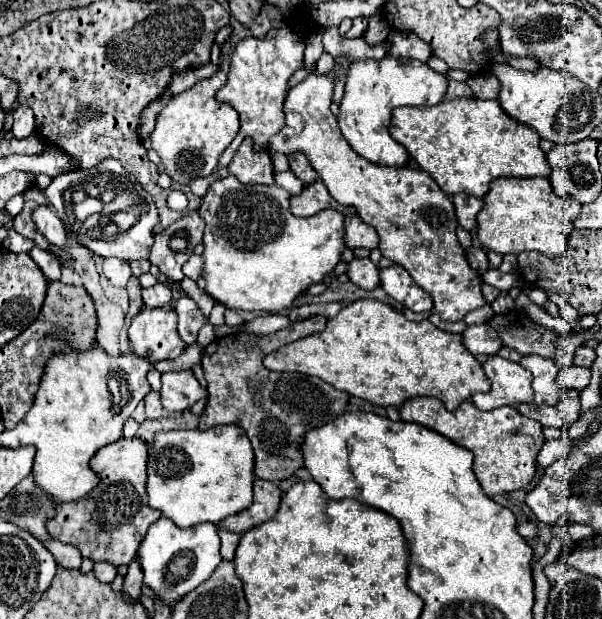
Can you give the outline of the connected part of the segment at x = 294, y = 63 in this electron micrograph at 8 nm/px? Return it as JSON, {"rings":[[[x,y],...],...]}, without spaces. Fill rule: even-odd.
{"rings":[[[274,28],[264,38],[244,38],[234,46],[228,82],[216,92],[218,102],[230,104],[240,114],[240,130],[230,146],[222,153],[218,169],[227,167],[231,162],[240,142],[246,136],[252,136],[256,150],[266,148],[272,134],[284,126],[284,98],[290,76],[300,68],[304,56],[304,40],[288,28]]]}

